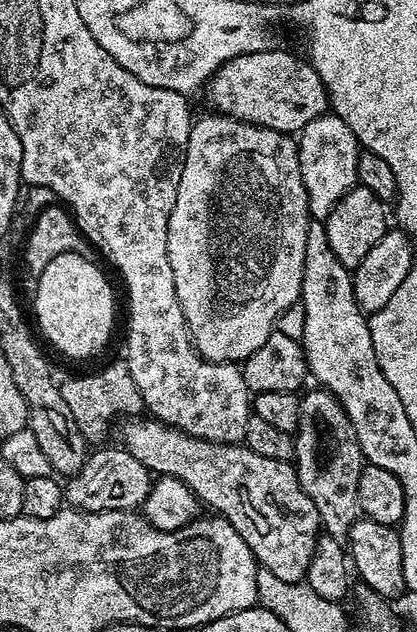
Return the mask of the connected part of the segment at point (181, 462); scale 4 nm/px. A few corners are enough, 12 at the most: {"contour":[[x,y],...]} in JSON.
{"contour":[[150,416],[122,449],[306,579],[321,527],[291,462]]}

